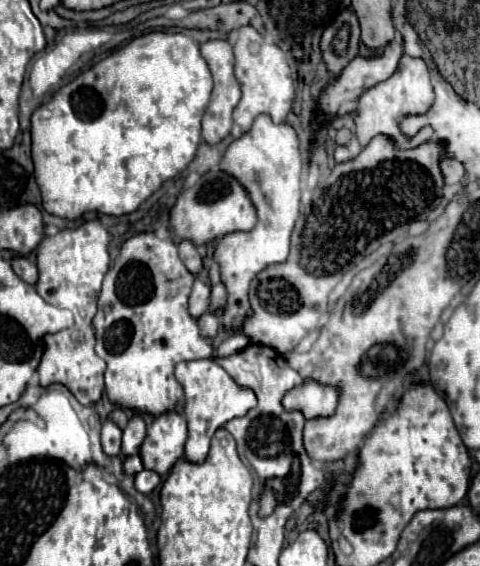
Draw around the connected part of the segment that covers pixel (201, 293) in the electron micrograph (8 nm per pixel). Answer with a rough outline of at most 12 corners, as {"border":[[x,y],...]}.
{"border":[[195,281],[189,295],[189,315],[201,317],[209,305],[209,287]]}

